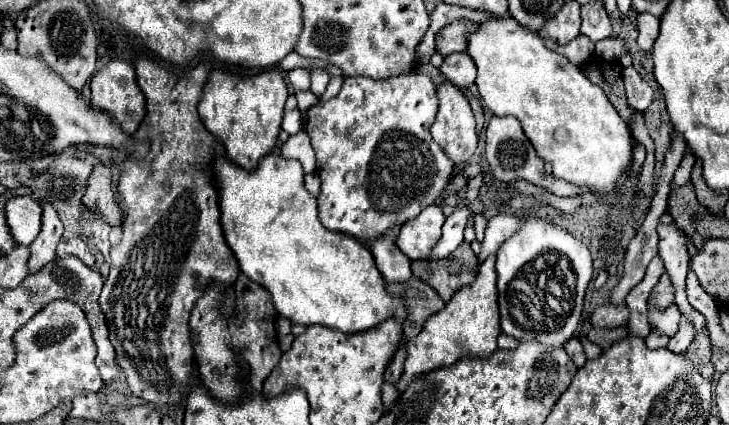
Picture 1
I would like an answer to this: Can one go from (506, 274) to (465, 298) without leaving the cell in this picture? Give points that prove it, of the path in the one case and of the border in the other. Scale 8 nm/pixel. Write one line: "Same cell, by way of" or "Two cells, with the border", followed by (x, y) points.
Two cells, with the border (496, 255), (495, 268), (497, 275), (497, 302), (499, 305), (500, 327), (502, 333)

